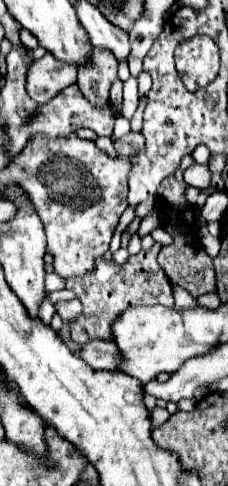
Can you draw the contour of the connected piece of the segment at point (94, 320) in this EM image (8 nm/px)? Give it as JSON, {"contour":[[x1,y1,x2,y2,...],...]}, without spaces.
{"contour":[[153,244,151,250,141,250,137,256,131,256,125,264,115,264,111,260,99,258,95,260,95,268,85,274,85,276,77,276,77,278,67,278,65,280,65,288,73,290,77,294,77,298,83,304,83,312,79,314,79,318,75,318,69,326,71,332,71,340,77,344,85,344,89,340,111,340,111,322,131,304,173,304,173,290,169,284,169,278,165,276,163,268,159,268,157,264,157,254,161,250,161,244]]}

